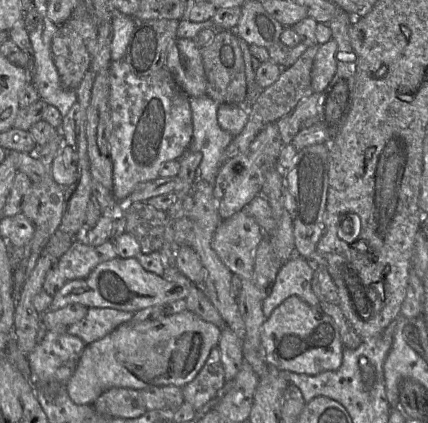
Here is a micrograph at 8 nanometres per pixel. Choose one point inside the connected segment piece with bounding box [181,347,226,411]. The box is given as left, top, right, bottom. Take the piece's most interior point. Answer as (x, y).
(211, 378)

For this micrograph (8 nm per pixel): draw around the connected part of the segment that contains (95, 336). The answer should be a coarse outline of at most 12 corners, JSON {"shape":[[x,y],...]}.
{"shape":[[88,308],[84,319],[64,331],[87,345],[102,339],[133,314]]}

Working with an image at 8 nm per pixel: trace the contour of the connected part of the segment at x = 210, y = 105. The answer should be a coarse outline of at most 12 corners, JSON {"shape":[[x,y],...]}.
{"shape":[[190,98],[193,138],[202,153],[197,179],[213,182],[233,136],[217,120],[219,104]]}

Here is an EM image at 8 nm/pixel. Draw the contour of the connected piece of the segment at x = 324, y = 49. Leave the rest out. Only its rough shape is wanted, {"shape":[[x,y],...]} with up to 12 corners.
{"shape":[[334,39],[318,46],[311,69],[313,93],[323,92],[337,69]]}

